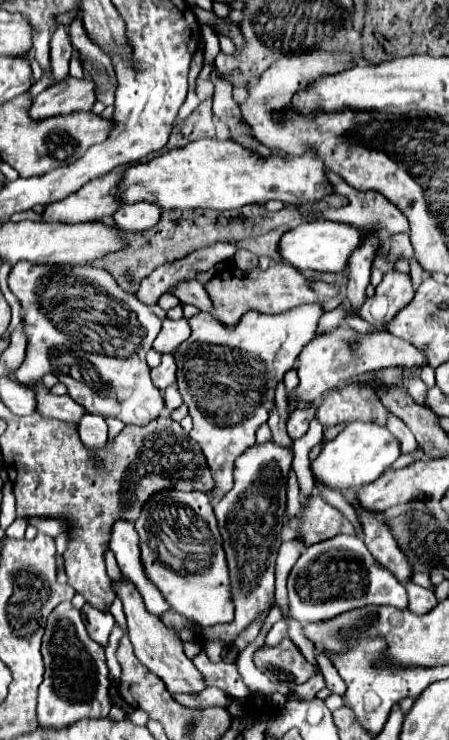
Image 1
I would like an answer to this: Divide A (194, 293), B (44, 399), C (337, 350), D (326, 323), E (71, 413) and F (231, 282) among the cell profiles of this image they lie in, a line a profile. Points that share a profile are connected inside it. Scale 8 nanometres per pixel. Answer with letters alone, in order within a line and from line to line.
A
B E
C
D
F

